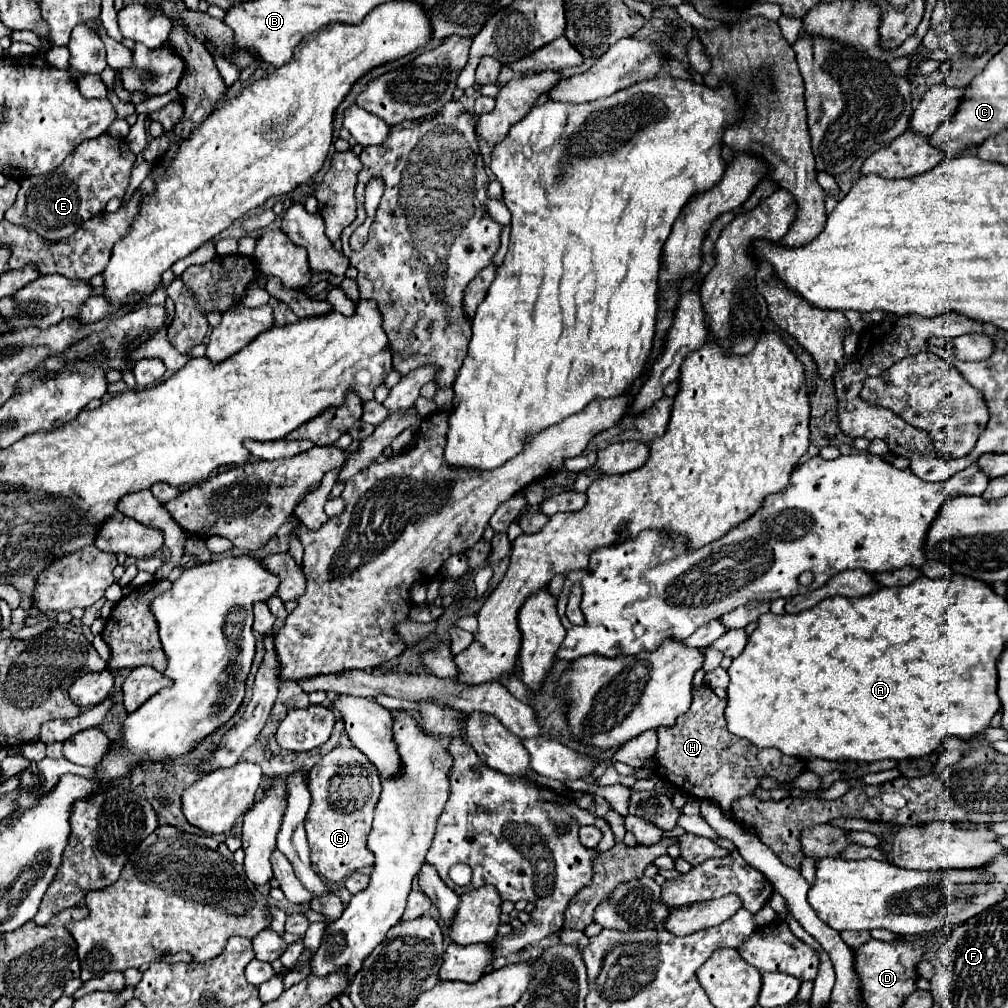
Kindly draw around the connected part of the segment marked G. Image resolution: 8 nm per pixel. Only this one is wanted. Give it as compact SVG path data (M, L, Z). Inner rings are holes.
M336 747L326 753L310 771L312 805L306 815L310 861L328 881L342 881L374 863L366 839L372 831L374 807L380 799L380 777L376 767L358 749Z

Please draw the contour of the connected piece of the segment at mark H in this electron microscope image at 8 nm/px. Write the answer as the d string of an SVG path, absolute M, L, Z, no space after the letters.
M702 687L694 693L692 707L676 719L672 727L658 729L658 769L656 773L670 781L678 791L696 799L714 801L722 811L730 811L736 799L752 795L764 777L772 777L778 783L794 781L804 769L806 761L788 757L778 749L760 749L748 739L740 739L726 729L724 721L726 701L718 699L710 687Z

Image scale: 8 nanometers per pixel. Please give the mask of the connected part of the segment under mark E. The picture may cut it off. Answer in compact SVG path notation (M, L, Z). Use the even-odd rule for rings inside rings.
M108 133L80 143L64 163L48 175L30 175L20 181L16 203L6 211L6 221L28 231L36 231L44 239L60 241L74 235L84 221L104 211L112 197L122 199L130 183L130 171L136 155L124 139L112 139Z

